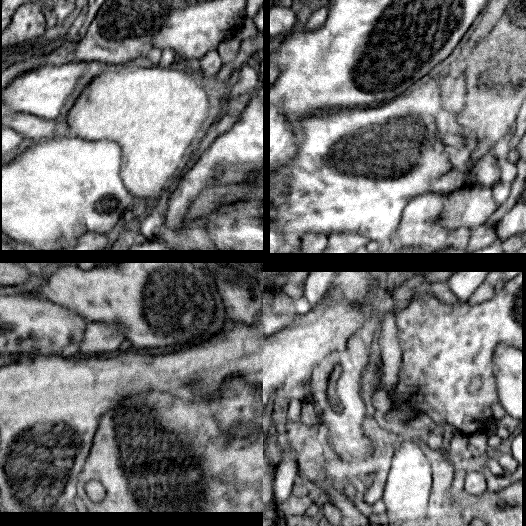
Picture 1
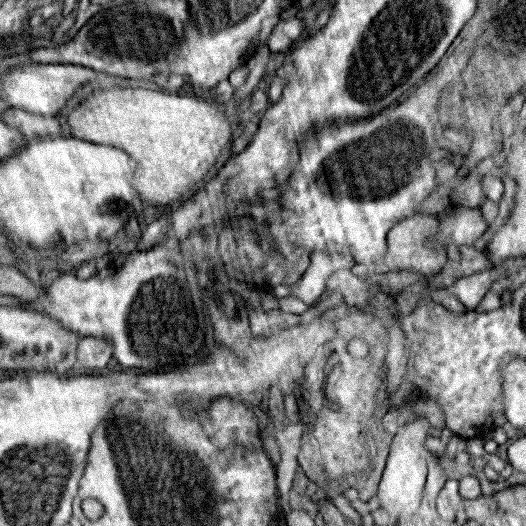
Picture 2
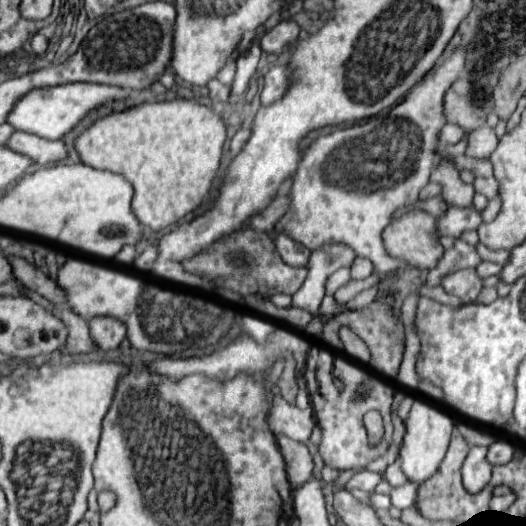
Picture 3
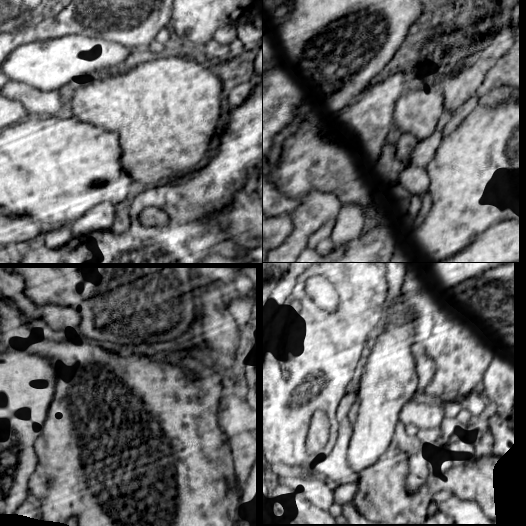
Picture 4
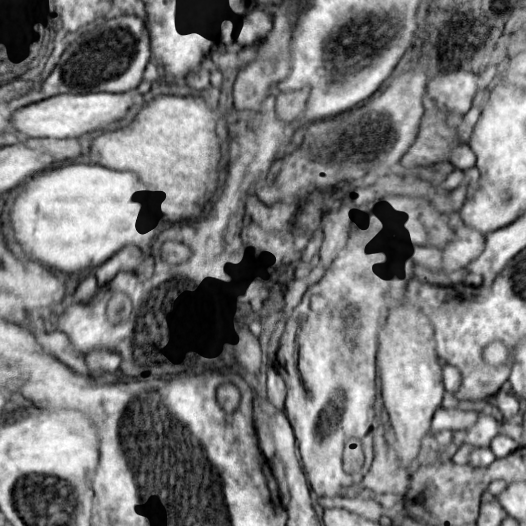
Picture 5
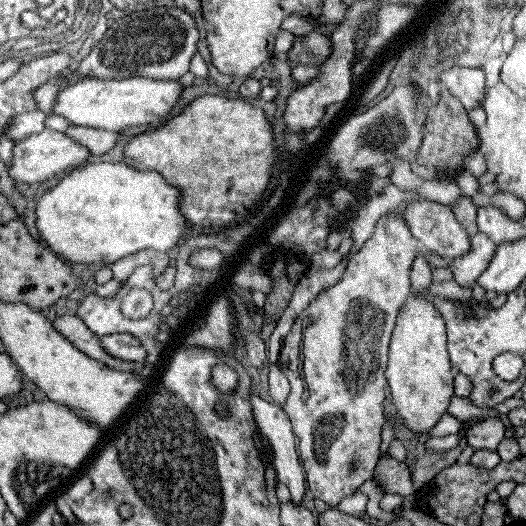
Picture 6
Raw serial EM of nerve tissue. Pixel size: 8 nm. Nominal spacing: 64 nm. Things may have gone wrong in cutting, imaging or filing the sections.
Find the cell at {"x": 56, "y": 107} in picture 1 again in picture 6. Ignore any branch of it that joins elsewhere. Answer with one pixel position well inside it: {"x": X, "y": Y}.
{"x": 108, "y": 104}

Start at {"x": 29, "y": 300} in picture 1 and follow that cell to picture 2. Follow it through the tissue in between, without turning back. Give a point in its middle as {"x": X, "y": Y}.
{"x": 15, "y": 340}

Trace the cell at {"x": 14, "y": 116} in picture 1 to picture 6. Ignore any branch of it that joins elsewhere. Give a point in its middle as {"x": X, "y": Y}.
{"x": 98, "y": 142}

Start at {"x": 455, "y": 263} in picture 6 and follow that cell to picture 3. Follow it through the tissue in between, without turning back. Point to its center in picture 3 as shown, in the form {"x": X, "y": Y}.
{"x": 486, "y": 269}

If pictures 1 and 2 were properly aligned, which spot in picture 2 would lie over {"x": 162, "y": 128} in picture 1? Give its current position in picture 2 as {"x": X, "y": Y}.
{"x": 174, "y": 143}

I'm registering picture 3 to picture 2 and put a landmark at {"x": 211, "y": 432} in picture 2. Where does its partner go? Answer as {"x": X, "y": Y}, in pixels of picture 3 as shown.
{"x": 222, "y": 415}

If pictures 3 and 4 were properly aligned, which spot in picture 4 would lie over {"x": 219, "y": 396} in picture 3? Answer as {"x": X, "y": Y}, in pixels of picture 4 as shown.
{"x": 169, "y": 388}

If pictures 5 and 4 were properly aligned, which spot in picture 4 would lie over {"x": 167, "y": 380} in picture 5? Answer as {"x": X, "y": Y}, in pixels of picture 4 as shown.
{"x": 129, "y": 351}

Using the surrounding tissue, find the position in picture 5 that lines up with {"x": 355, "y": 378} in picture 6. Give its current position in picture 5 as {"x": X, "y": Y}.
{"x": 346, "y": 370}

